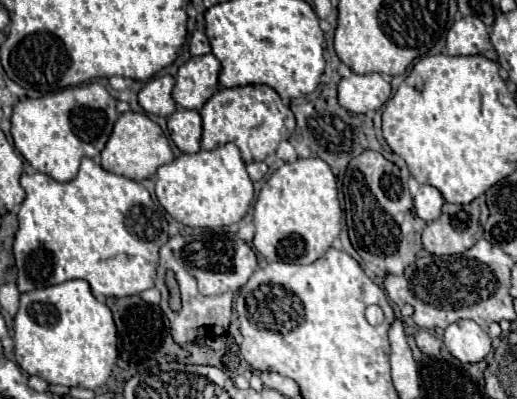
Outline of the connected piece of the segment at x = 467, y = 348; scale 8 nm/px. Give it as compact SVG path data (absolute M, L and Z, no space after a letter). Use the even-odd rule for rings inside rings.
M457 321L445 329L443 343L461 363L483 361L491 351L491 337L475 321Z

